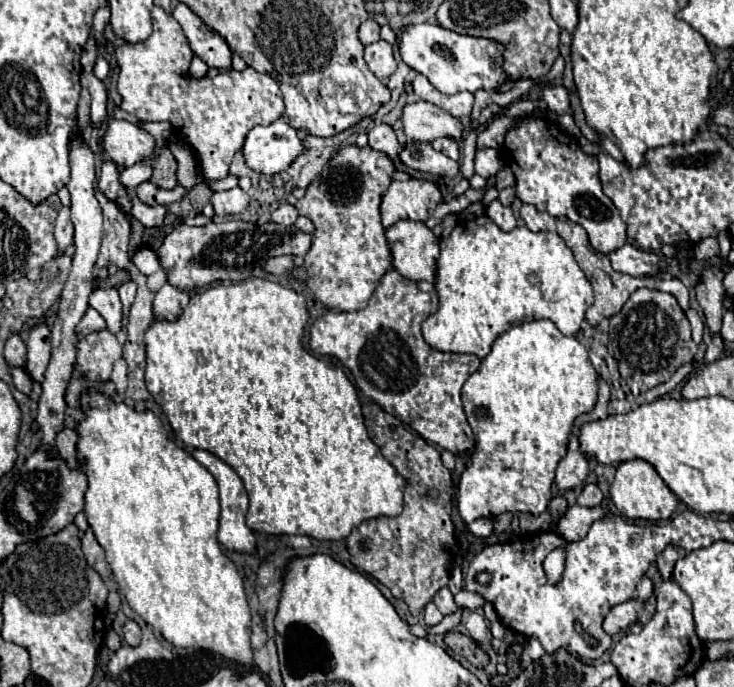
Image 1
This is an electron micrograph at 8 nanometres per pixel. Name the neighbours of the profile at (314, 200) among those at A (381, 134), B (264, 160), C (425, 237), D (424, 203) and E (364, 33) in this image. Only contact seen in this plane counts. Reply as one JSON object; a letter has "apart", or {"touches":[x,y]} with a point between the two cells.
{"A":{"touches":[382,152]},"B":"apart","C":{"touches":[388,248]},"D":{"touches":[379,206]},"E":"apart"}

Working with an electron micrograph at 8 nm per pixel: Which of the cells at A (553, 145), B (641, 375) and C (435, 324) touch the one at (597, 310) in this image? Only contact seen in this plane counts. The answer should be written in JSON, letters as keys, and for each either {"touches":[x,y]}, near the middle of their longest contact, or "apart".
{"A":{"touches":[571,221]},"B":{"touches":[626,301]},"C":{"touches":[573,257]}}

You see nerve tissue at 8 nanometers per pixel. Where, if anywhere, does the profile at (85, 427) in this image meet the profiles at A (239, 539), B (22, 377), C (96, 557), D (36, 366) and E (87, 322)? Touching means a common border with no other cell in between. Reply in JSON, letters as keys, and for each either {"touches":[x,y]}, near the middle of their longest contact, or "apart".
{"A":{"touches":[214,480]},"B":"apart","C":{"touches":[104,552]},"D":"apart","E":"apart"}

